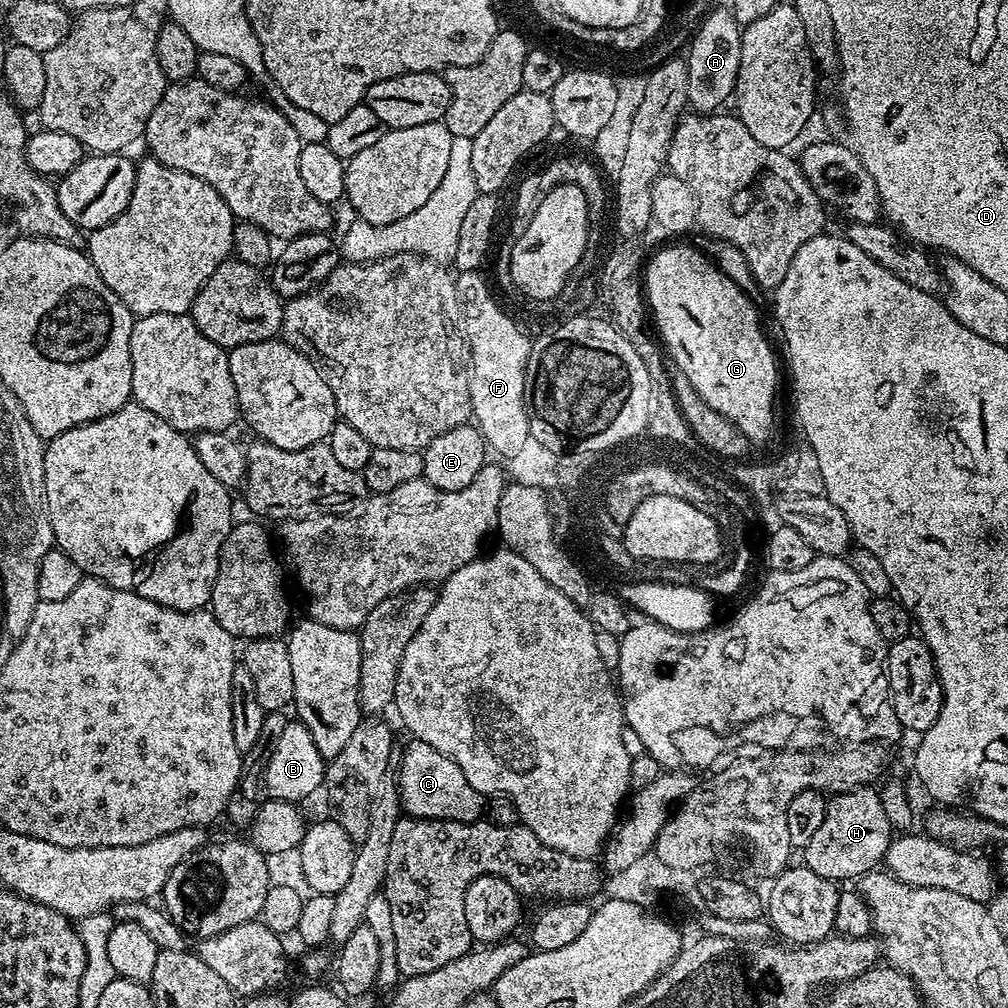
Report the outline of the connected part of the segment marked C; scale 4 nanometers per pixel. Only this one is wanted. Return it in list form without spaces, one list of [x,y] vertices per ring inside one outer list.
[[[412,740],[405,748],[402,748],[402,755],[398,765],[398,783],[400,786],[400,803],[403,811],[409,817],[427,820],[457,820],[458,822],[472,823],[485,815],[486,800],[480,795],[470,782],[466,782],[466,774],[446,754],[438,754],[434,746],[426,746],[426,742]]]

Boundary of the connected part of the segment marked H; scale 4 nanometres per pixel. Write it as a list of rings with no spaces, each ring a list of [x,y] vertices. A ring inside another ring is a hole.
[[[861,786],[852,788],[848,792],[833,795],[828,800],[828,813],[826,818],[822,818],[822,826],[818,826],[814,838],[802,849],[803,867],[814,870],[822,878],[833,882],[840,880],[859,881],[861,876],[881,867],[884,855],[888,852],[888,847],[892,845],[894,830],[890,826],[890,818],[886,818],[886,810],[882,810],[882,798],[879,791],[872,786]]]

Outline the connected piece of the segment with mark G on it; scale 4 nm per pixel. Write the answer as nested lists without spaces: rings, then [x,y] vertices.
[[[664,248],[646,264],[646,304],[658,336],[660,331],[659,339],[667,355],[670,360],[672,355],[675,367],[690,378],[690,386],[702,394],[702,400],[712,410],[718,410],[718,414],[734,422],[734,426],[746,434],[749,445],[760,446],[763,440],[770,439],[772,427],[776,424],[780,372],[776,369],[776,356],[760,329],[760,316],[751,298],[702,253],[692,248]]]

